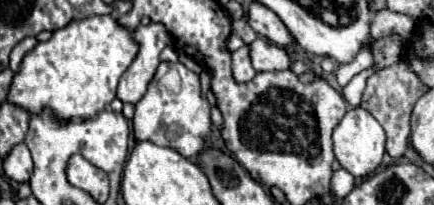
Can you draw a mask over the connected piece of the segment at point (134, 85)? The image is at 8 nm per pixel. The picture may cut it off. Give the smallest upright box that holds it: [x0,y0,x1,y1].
[117,22,173,102]

